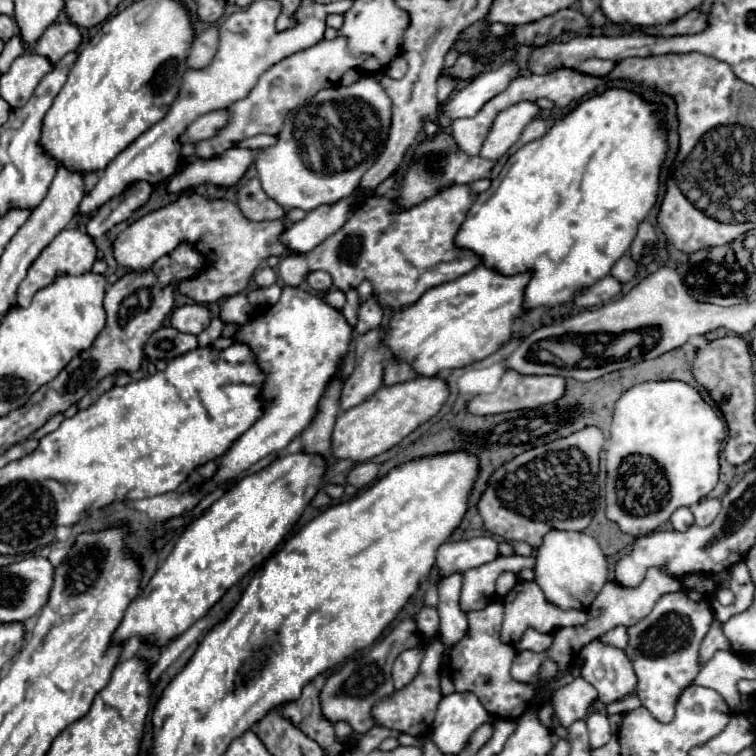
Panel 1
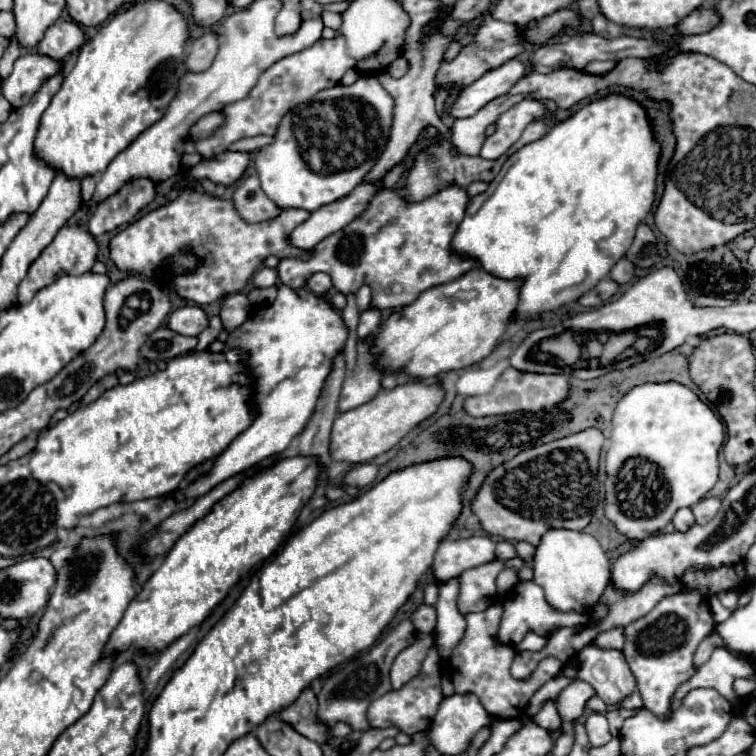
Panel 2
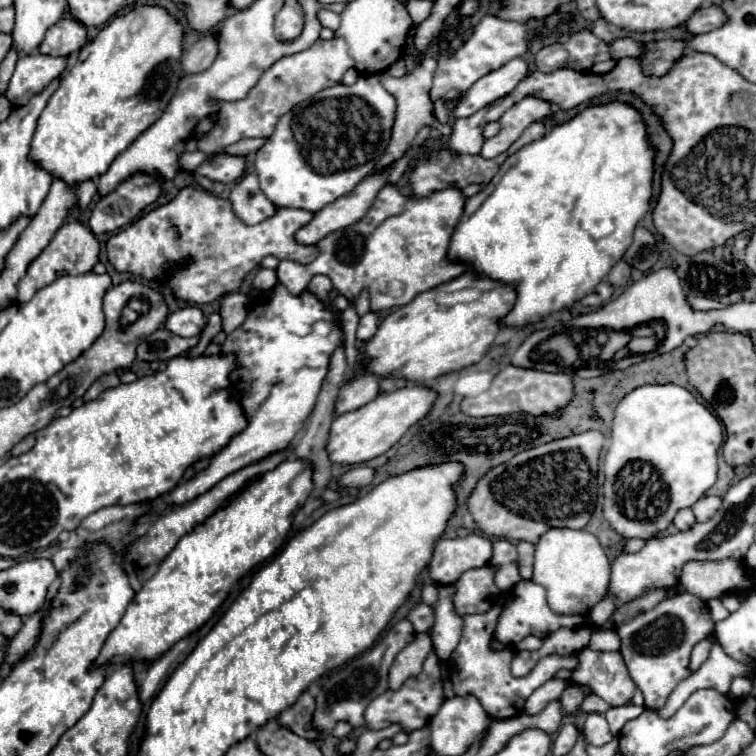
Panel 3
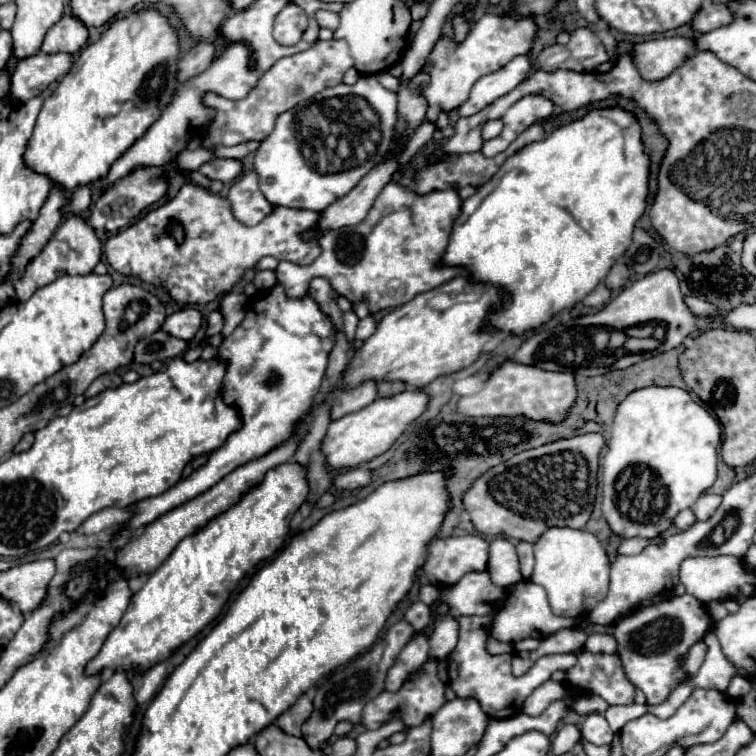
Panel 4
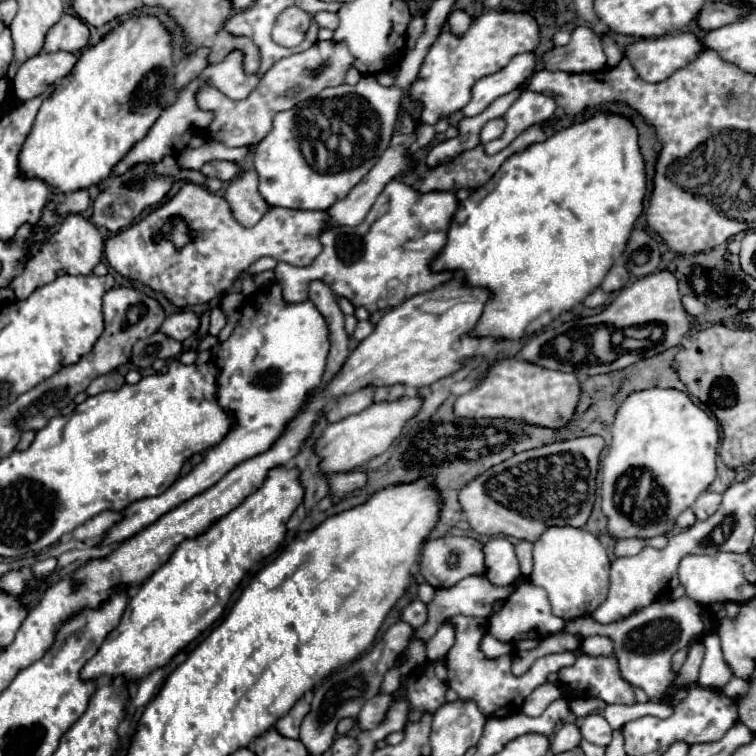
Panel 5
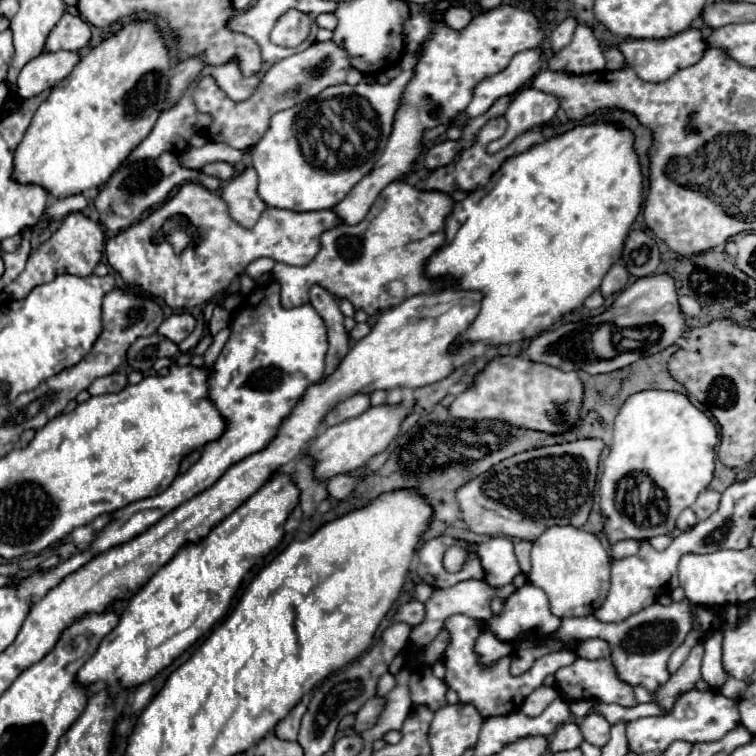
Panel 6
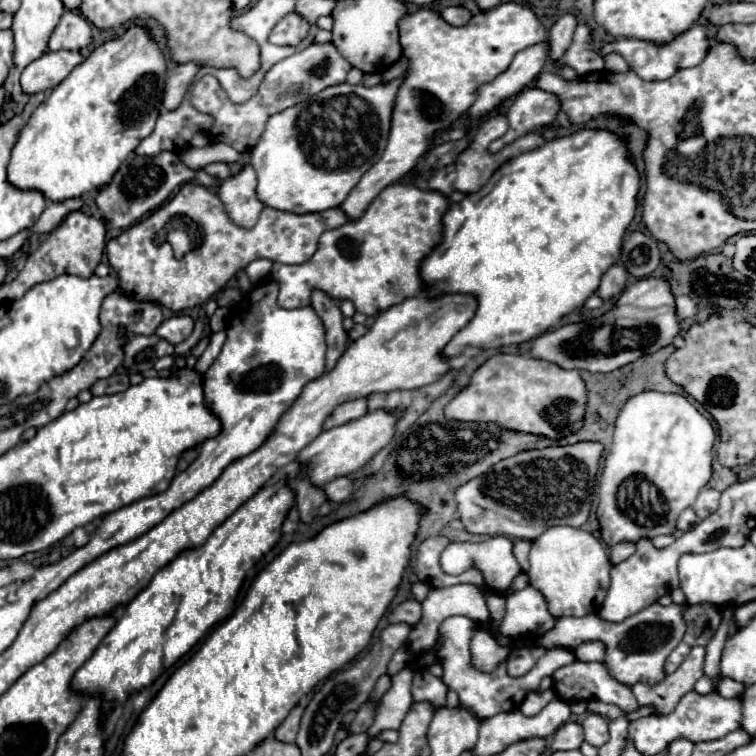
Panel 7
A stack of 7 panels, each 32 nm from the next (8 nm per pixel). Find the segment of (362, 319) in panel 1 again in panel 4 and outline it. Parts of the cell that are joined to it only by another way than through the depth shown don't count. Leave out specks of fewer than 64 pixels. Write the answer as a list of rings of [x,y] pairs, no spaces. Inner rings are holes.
[[[372,316],[360,320],[360,324],[358,324],[358,328],[356,328],[356,340],[360,340],[360,342],[366,340],[368,336],[372,336],[374,330],[376,330],[376,322],[374,322]]]

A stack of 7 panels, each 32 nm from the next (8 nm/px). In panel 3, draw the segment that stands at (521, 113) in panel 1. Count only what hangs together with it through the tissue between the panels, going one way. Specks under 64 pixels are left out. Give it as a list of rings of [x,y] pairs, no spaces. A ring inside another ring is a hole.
[[[526,96],[524,100],[520,100],[518,104],[514,104],[502,118],[502,130],[484,142],[482,146],[482,156],[484,158],[496,158],[498,154],[506,152],[508,146],[532,124],[542,120],[544,116],[550,114],[550,102],[536,98],[536,96]]]

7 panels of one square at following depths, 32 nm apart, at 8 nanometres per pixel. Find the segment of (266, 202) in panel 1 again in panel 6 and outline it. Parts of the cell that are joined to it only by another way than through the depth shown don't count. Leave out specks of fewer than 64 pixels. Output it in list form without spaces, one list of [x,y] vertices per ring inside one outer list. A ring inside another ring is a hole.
[[[246,168],[242,174],[230,178],[220,192],[222,200],[228,204],[232,220],[244,228],[252,228],[258,222],[260,212],[264,212],[266,208],[266,204],[260,200],[256,192],[256,186],[258,176],[254,168]]]

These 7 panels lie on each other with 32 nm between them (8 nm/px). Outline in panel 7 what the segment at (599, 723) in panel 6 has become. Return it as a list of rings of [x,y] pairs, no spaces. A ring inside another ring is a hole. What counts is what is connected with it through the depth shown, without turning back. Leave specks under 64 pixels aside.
[[[588,714],[582,722],[582,728],[584,728],[584,736],[586,736],[586,742],[600,748],[602,744],[606,744],[608,740],[608,724],[606,724],[606,718],[600,716],[600,714]]]

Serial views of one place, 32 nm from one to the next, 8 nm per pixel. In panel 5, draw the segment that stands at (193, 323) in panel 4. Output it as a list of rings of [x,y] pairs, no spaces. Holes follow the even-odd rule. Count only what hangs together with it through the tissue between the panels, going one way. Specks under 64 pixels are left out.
[[[182,310],[182,312],[176,312],[172,316],[168,316],[162,326],[160,326],[160,332],[182,342],[186,340],[188,336],[192,336],[200,326],[200,318],[194,314],[194,312],[188,312],[188,310]]]

